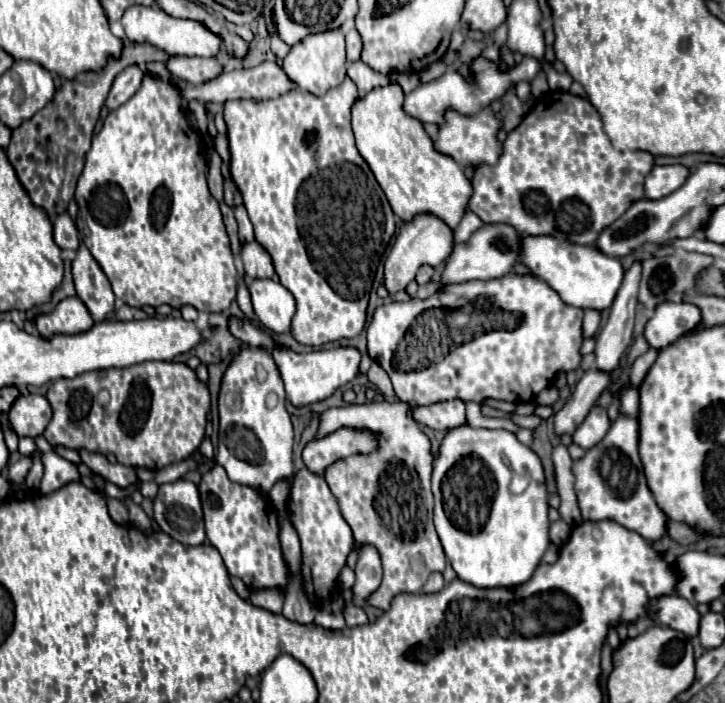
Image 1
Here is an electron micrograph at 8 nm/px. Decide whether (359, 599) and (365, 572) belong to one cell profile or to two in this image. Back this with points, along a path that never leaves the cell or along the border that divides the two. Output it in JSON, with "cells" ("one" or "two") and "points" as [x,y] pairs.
{"cells":"one","points":[[361,586]]}

